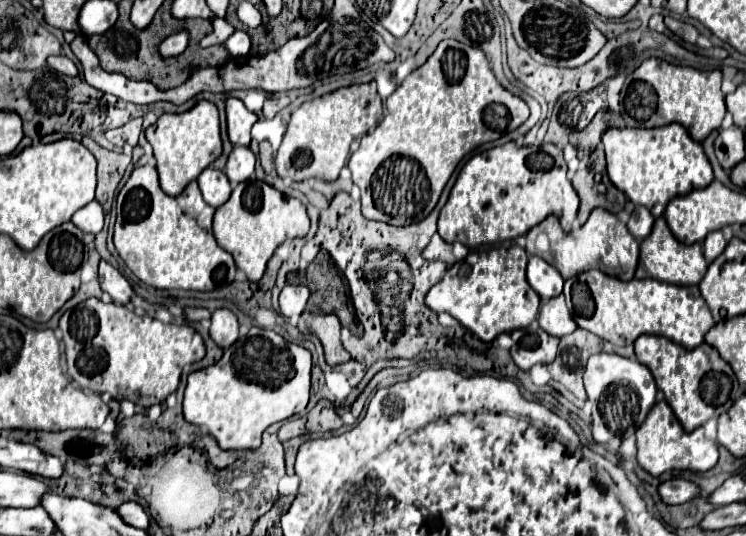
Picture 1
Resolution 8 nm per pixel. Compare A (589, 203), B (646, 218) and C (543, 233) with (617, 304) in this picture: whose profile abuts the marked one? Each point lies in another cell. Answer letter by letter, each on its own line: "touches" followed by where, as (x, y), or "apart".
A: apart
B: apart
C: touches (602, 272)

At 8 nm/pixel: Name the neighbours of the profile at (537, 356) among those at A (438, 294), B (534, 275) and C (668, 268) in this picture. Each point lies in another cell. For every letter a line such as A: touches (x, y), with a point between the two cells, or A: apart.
A: touches (519, 328)
B: apart
C: apart

